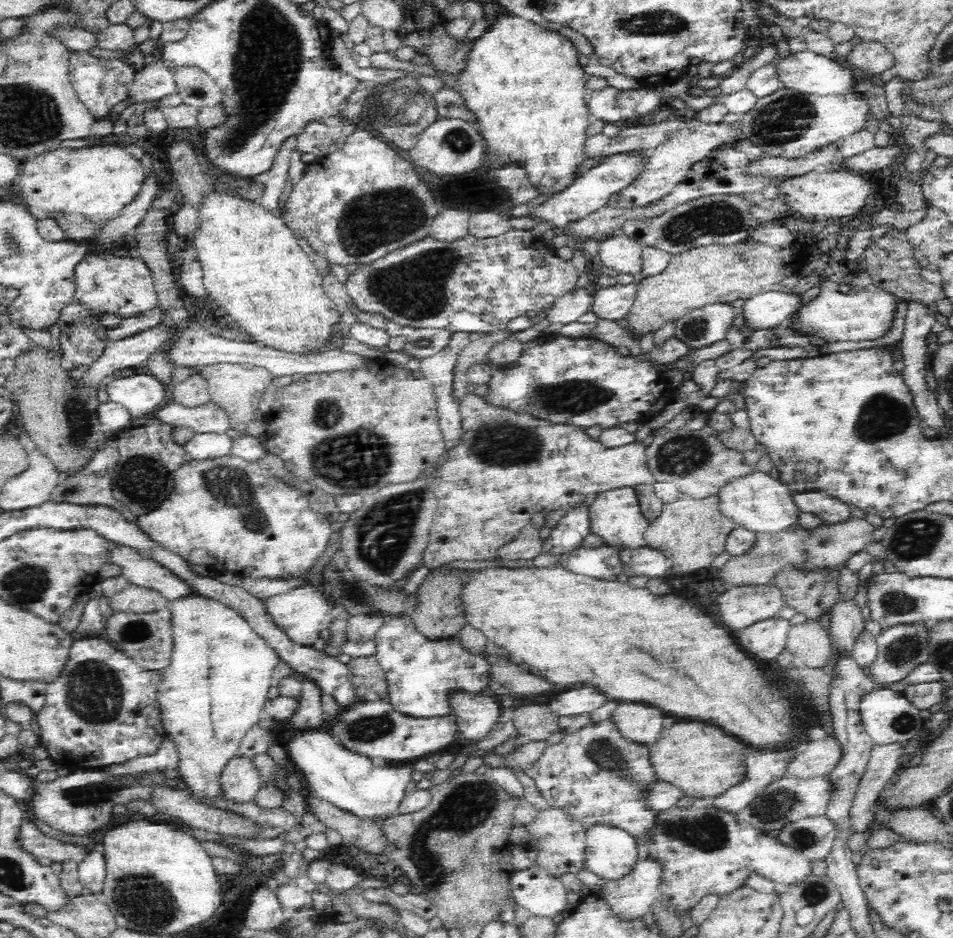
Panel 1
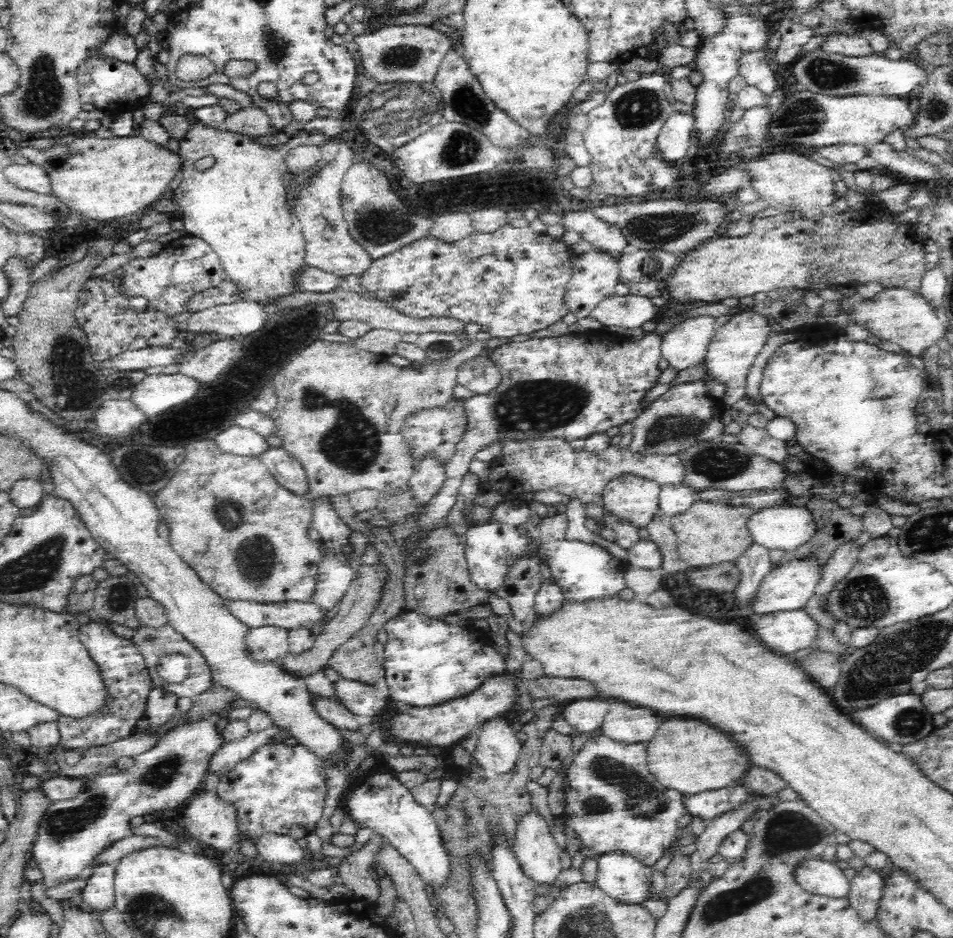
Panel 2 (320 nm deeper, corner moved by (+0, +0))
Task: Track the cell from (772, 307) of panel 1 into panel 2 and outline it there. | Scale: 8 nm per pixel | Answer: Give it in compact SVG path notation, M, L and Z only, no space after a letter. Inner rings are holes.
M757 307L753 310L742 310L735 315L731 314L721 321L710 346L708 346L706 359L703 362L708 366L709 376L707 378L714 378L727 385L727 392L721 399L723 405L734 407L734 404L746 397L747 375L758 352L770 338L772 325L772 318L766 318L764 314L760 314Z

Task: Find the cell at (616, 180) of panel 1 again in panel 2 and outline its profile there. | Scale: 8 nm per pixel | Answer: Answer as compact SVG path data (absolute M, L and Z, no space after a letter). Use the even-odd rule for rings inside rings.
M674 112L662 125L653 144L655 154L666 164L682 163L690 146L695 117L692 114Z

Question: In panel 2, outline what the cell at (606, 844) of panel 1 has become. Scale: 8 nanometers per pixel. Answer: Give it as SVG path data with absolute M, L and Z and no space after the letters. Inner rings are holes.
M622 850L598 856L595 884L608 895L627 904L642 904L651 888L653 870Z

